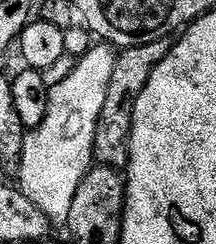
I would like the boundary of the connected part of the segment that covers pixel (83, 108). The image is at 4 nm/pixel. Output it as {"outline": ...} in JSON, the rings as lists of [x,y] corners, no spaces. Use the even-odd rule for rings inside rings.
{"outline":[[[75,26],[64,31],[65,56],[61,56],[55,65],[44,68],[41,73],[46,85],[50,86],[50,102],[48,114],[44,122],[36,129],[27,131],[22,147],[22,155],[16,169],[17,187],[28,198],[28,202],[40,206],[44,214],[55,225],[66,224],[68,210],[72,210],[72,198],[76,198],[76,190],[80,190],[80,182],[95,167],[94,143],[96,142],[96,126],[100,118],[100,110],[104,110],[104,98],[108,98],[108,82],[112,82],[115,49],[105,42],[96,43],[89,28]],[[72,56],[82,56],[76,65]]]}

